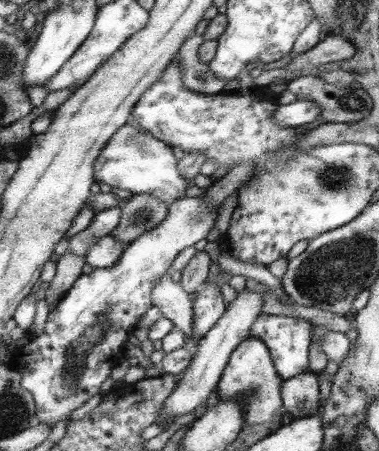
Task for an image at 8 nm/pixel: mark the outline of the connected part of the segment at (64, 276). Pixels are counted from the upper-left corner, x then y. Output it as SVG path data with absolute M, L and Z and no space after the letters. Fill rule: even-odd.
M65 253L63 256L55 258L56 274L49 282L49 287L45 291L46 310L54 308L65 292L75 283L75 280L82 274L82 267L86 260L83 256L75 256Z

